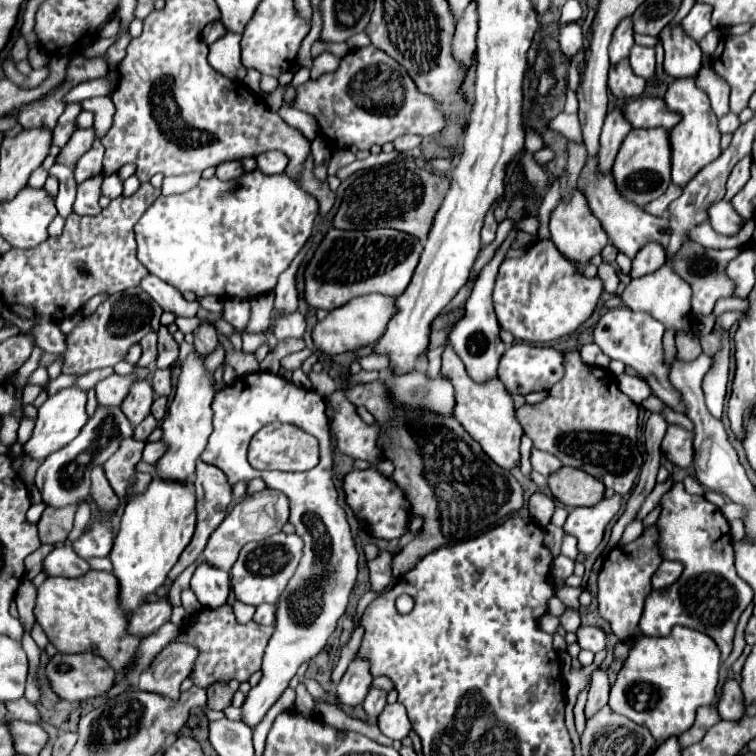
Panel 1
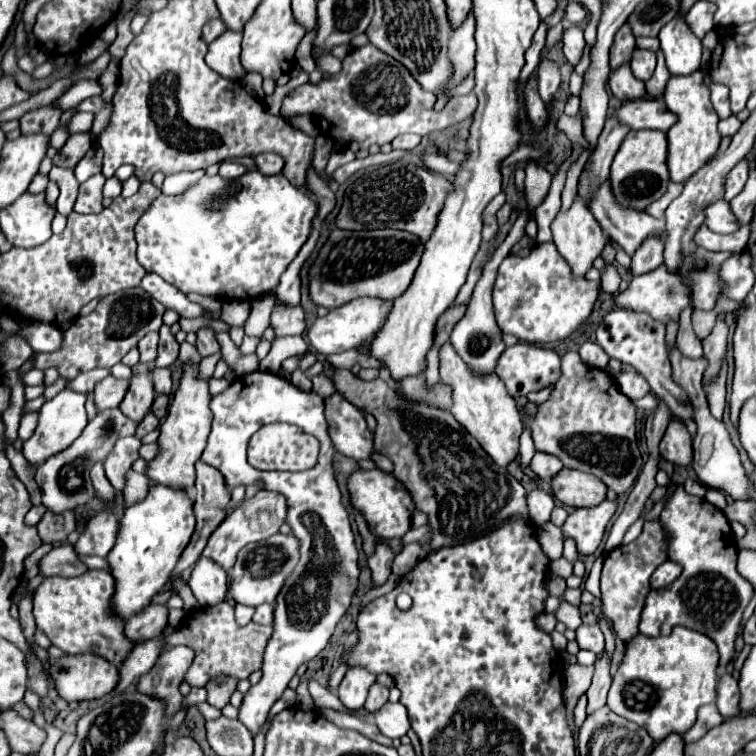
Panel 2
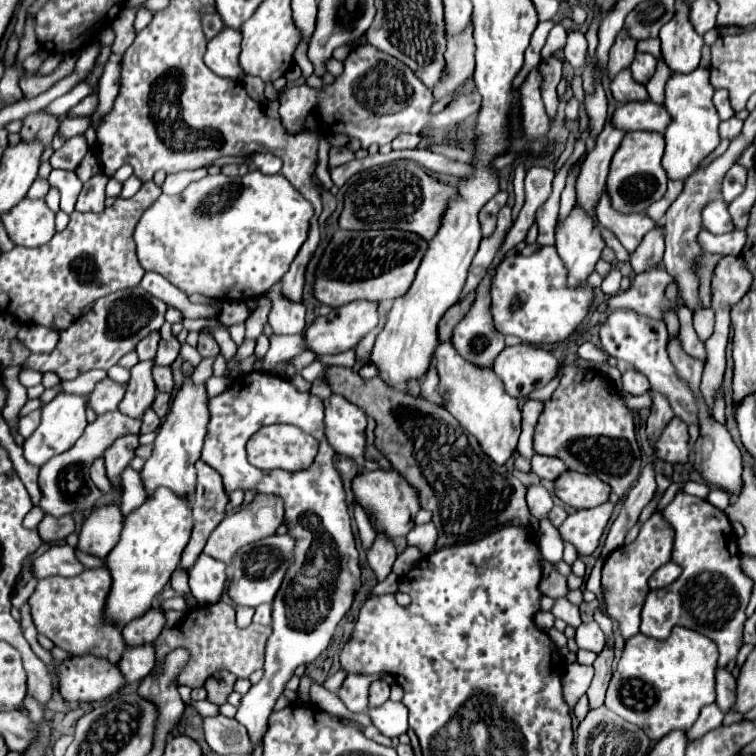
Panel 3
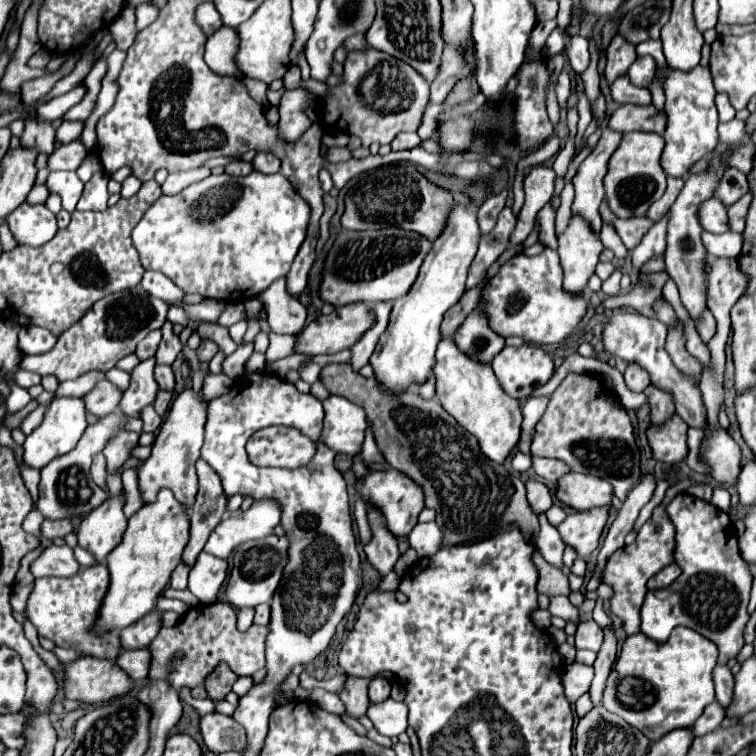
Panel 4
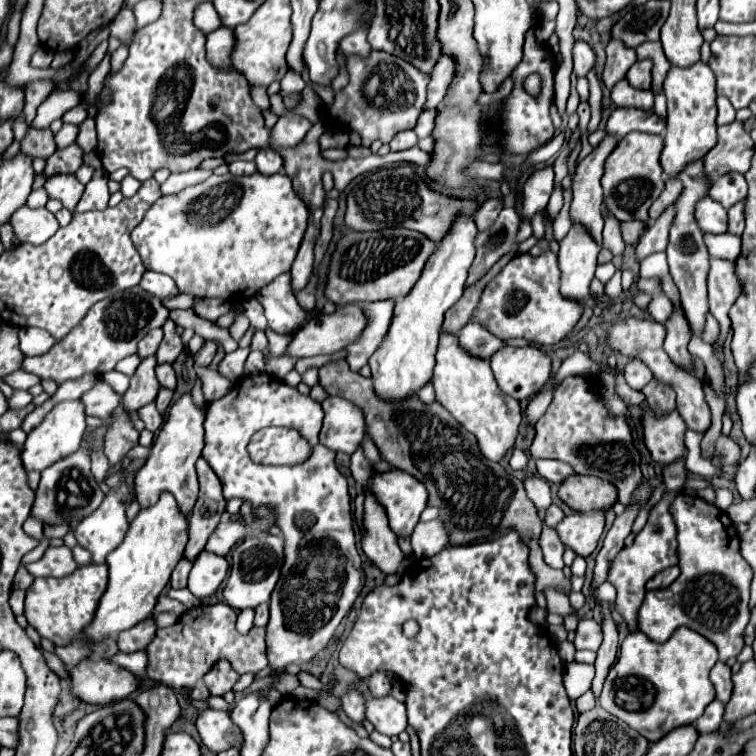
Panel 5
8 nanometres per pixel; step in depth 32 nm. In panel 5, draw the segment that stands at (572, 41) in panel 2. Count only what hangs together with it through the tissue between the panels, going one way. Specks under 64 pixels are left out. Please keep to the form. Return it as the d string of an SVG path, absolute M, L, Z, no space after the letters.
M576 40L574 42L572 54L574 54L574 72L584 78L594 68L596 56L594 56L592 48L586 42L582 42L582 40Z

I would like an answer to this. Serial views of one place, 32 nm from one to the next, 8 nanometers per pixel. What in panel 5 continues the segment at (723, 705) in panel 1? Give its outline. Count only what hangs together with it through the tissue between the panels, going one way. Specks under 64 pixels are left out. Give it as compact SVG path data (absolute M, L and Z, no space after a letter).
M716 662L716 666L710 672L710 680L712 680L714 688L716 688L716 698L722 700L724 704L732 696L732 680L730 680L730 676L732 676L732 672L724 662Z

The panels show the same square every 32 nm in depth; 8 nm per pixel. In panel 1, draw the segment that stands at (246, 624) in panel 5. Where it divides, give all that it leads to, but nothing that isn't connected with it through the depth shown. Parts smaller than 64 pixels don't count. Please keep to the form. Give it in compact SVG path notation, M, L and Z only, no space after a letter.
M238 600L232 604L232 608L234 608L236 620L238 620L240 624L246 624L246 622L250 622L250 620L252 620L252 616L254 616L254 606L248 606L248 604L240 604Z

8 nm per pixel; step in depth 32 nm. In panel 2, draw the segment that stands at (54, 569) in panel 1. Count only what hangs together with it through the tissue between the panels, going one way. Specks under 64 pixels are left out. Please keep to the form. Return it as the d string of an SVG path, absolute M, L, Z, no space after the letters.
M70 544L54 546L46 556L38 560L40 576L80 576L88 568L80 562Z

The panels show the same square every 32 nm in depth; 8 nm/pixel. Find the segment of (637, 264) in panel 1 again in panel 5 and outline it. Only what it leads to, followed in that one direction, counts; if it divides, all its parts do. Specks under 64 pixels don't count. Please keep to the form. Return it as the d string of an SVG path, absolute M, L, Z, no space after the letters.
M676 202L670 204L658 220L652 222L652 226L648 228L648 232L642 236L638 248L636 248L636 256L638 260L642 260L644 256L652 254L652 252L664 252L666 246L668 246L668 232L670 232L670 226L674 222L674 216L676 216Z

